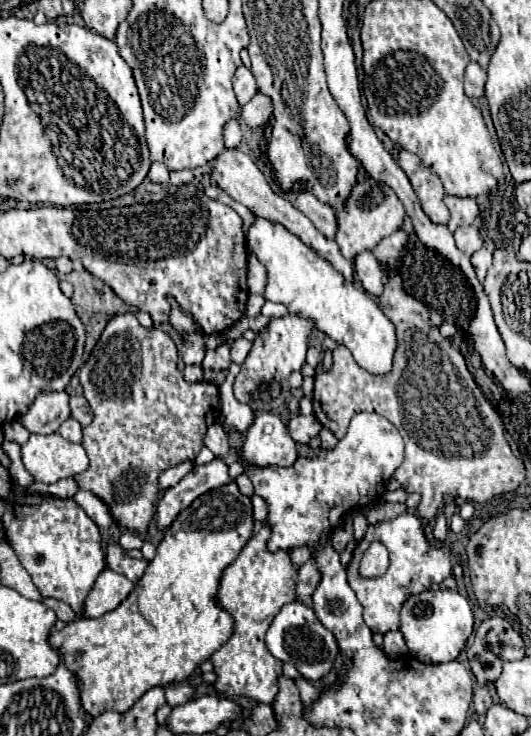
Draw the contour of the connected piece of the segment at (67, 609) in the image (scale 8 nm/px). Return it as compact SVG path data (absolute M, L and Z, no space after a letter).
M45 598L43 600L51 610L55 610L55 614L57 614L57 618L61 620L61 622L73 622L75 620L75 612L71 610L71 606L69 604L65 604L65 602L61 602L61 600L55 600L55 598Z

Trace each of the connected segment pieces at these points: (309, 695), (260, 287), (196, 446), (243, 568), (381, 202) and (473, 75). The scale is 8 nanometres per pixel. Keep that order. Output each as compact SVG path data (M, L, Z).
M299 678L299 680L295 680L295 684L297 684L297 688L301 692L301 700L305 704L313 704L313 700L317 700L317 692L321 692L321 690L317 686L313 686L309 680Z
M249 254L249 292L263 296L265 286L267 286L265 266L253 254Z
M119 314L115 318L111 318L111 322L107 324L107 328L103 330L97 346L93 348L91 352L91 358L81 366L79 370L79 376L93 376L93 424L89 424L87 428L83 428L83 442L81 446L85 448L87 456L89 456L89 468L83 472L83 474L77 474L75 476L75 482L81 490L89 490L93 492L97 498L101 498L107 508L109 508L109 514L113 516L113 520L121 526L121 528L127 528L127 530L135 530L137 534L147 534L149 532L149 526L151 526L151 520L153 520L153 508L159 500L159 494L161 494L161 488L157 484L161 472L165 472L167 468L171 466L177 466L179 462L187 460L187 458L195 458L199 454L199 450L203 448L203 436L205 436L205 428L207 428L207 412L211 410L213 402L217 400L217 420L221 416L221 398L219 398L219 388L211 382L187 382L181 374L181 370L177 370L177 350L175 350L175 342L161 330L161 328L153 328L153 330L145 330L139 320L133 316L133 314Z
M265 524L241 550L237 560L223 572L221 586L219 586L219 604L229 610L235 618L235 632L211 656L211 662L215 666L217 682L215 690L223 696L235 698L245 696L255 702L273 704L277 696L277 680L283 676L283 662L277 660L265 646L265 632L281 606L295 602L295 582L297 582L297 568L293 566L289 558L289 550L281 552L269 552L267 540L269 540L271 528Z
M367 178L365 182L357 184L351 192L351 196L345 202L343 212L337 214L339 230L337 230L337 244L341 248L341 254L347 260L353 260L363 250L373 250L385 236L397 232L403 224L405 210L397 194L383 182L377 182L373 178Z
M471 62L465 72L465 94L469 98L481 98L485 90L485 80L487 72L477 62Z

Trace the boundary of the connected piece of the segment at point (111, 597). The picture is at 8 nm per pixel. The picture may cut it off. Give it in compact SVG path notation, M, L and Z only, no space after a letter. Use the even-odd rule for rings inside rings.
M113 570L101 572L93 590L85 600L85 616L99 618L111 610L115 610L133 590L133 582L127 576L121 576Z

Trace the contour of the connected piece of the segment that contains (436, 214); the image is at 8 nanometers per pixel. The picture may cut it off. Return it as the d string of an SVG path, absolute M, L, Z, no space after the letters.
M407 150L399 152L397 162L403 168L403 172L409 176L413 190L419 198L419 204L421 204L423 212L431 218L431 222L433 224L447 224L449 210L443 204L443 184L441 184L439 176L429 172L429 168L425 168L421 164L421 160Z

